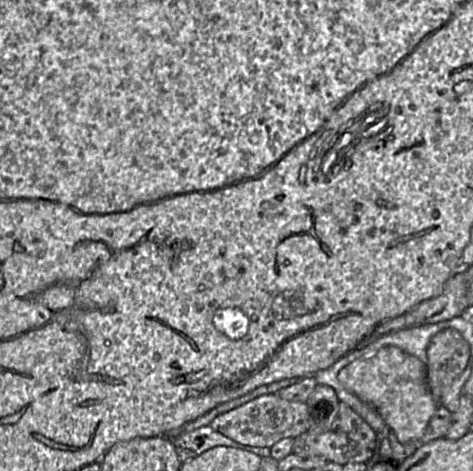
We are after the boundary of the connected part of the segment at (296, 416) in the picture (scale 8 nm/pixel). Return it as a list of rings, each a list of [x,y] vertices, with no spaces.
[[[272,393],[220,414],[209,425],[240,444],[270,448],[283,438],[296,438],[308,430],[308,406],[306,402],[288,401]]]

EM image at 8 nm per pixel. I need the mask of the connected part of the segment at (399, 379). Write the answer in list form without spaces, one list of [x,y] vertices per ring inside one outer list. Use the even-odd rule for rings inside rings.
[[[386,346],[372,357],[357,359],[342,368],[337,380],[345,390],[371,405],[394,438],[421,443],[429,421],[438,408],[427,384],[427,365],[399,347]]]

